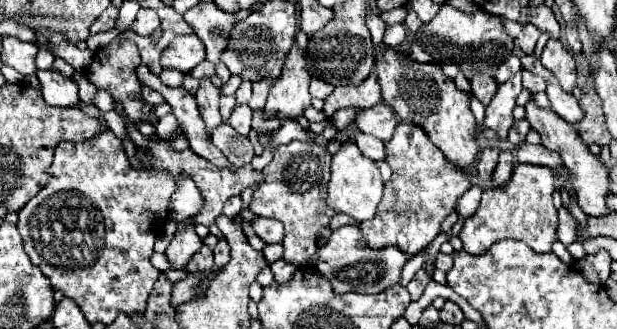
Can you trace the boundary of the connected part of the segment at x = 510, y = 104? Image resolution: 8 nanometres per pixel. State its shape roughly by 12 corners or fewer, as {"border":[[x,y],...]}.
{"border":[[521,73],[499,85],[483,125],[505,139],[513,125]]}

